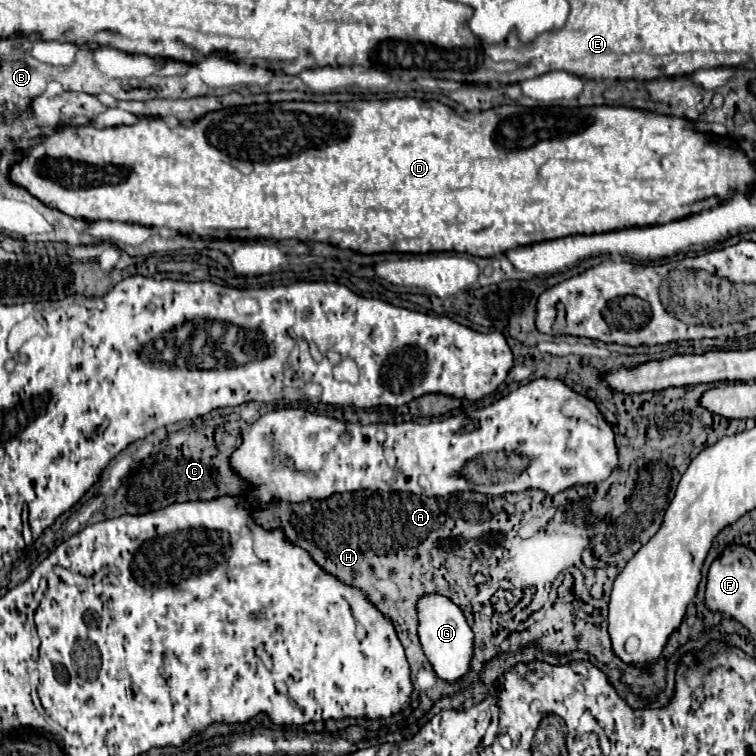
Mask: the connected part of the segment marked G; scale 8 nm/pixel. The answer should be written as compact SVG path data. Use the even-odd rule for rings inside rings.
M424 595L418 601L418 617L420 617L420 643L424 647L424 653L434 667L436 675L446 681L454 683L454 665L470 665L474 657L474 633L470 625L466 623L462 611L442 595Z

